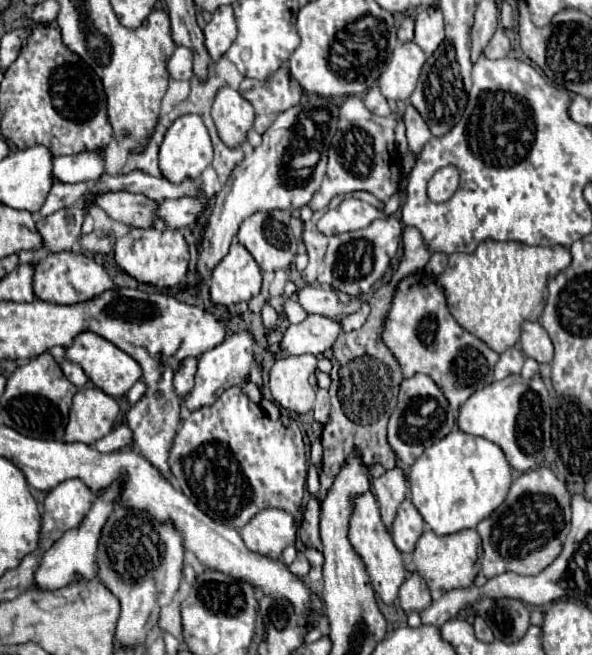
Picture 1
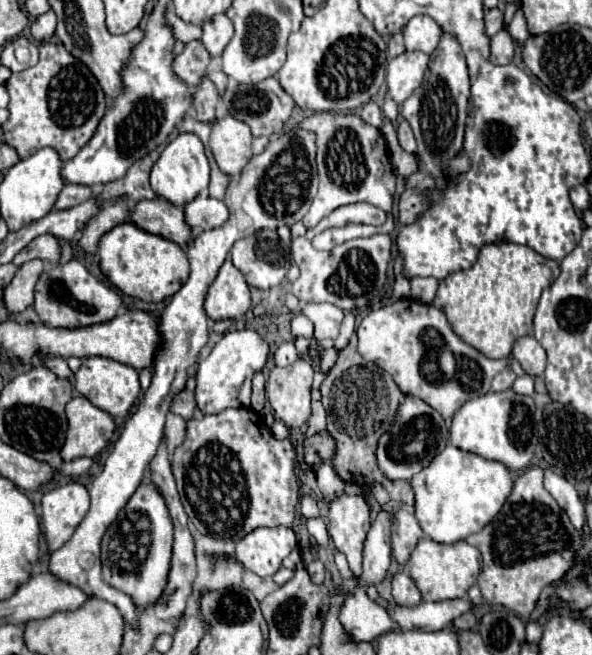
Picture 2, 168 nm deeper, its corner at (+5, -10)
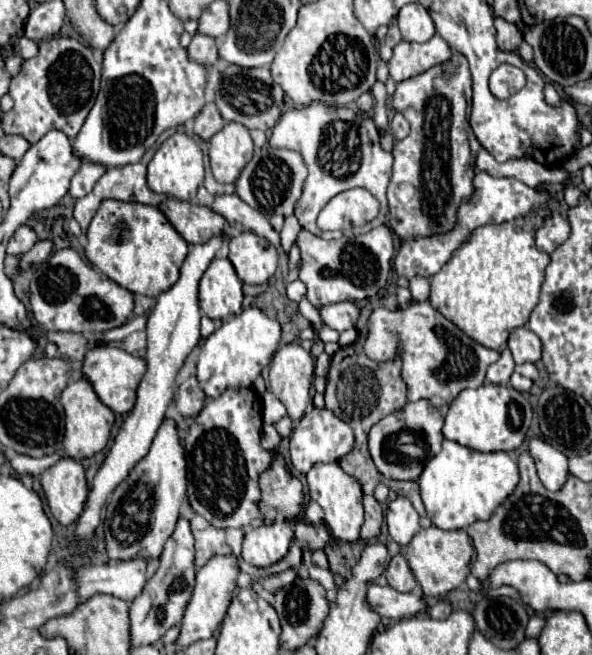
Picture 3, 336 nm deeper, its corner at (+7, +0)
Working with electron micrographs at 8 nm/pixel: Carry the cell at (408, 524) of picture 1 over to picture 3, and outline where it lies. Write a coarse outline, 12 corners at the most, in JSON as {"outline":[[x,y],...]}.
{"outline":[[408,498],[388,504],[392,540],[406,546],[420,530],[420,516]]}

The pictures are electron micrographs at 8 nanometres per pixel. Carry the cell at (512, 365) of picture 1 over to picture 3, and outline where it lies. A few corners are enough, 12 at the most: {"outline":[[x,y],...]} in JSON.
{"outline":[[508,348],[486,372],[492,384],[508,384],[514,360]]}

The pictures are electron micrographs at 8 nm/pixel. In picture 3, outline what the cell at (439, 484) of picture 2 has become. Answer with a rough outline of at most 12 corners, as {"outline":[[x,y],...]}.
{"outline":[[452,440],[418,480],[442,530],[488,520],[516,490],[508,452]]}

